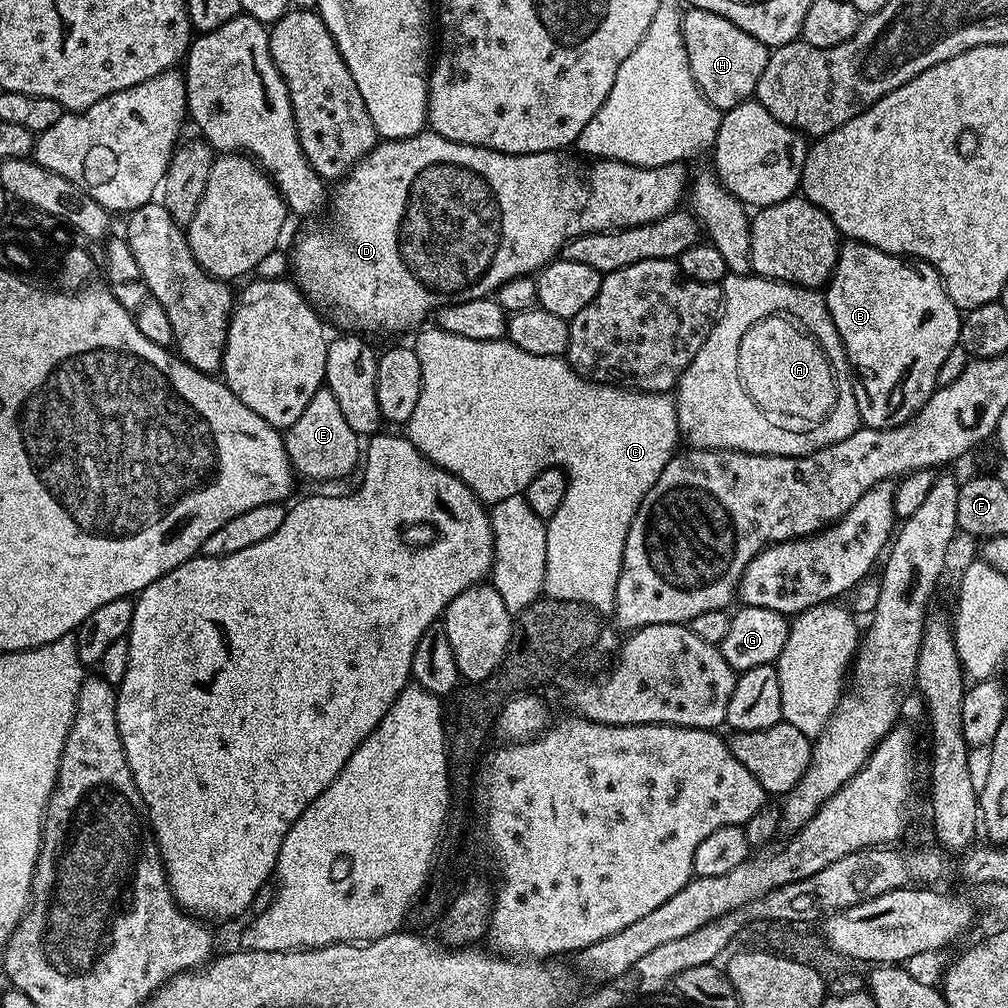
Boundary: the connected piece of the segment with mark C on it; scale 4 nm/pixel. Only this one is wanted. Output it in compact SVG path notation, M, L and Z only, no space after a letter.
M428 326L415 333L414 347L418 354L418 362L422 362L422 390L418 394L418 406L414 406L414 414L410 414L406 425L406 435L422 455L430 462L446 470L455 479L466 482L482 502L487 501L488 488L504 488L500 490L527 490L530 482L542 474L547 468L563 468L568 476L566 498L562 498L562 506L548 521L546 530L546 578L543 595L549 600L565 600L588 604L601 614L611 613L616 606L618 590L618 574L622 570L622 554L626 546L626 534L630 534L630 522L634 522L634 514L638 514L638 506L642 506L642 498L658 482L658 474L666 470L666 466L678 451L682 437L678 426L675 395L667 392L637 392L635 388L621 388L614 384L599 384L579 376L568 365L567 359L542 354L526 354L518 346L514 346L506 338L499 340L475 340L462 338L462 334L450 334L435 326Z

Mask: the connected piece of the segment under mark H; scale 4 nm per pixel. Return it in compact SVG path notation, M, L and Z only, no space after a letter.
M689 7L683 17L680 33L700 93L721 110L733 108L749 99L755 93L758 78L762 78L762 70L766 70L770 49L758 42L758 38L746 34L746 30L734 26L734 22L714 14L708 8Z

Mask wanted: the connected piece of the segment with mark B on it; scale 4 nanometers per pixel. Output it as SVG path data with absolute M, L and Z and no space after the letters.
M845 239L840 245L840 253L836 256L836 265L832 271L832 277L828 280L826 287L823 289L824 304L828 308L830 318L840 335L840 346L842 349L843 359L848 361L848 367L851 375L856 375L856 381L851 381L852 396L856 399L855 415L860 417L860 423L866 428L897 428L902 426L910 418L922 410L922 406L929 400L938 387L938 369L942 367L942 362L950 354L950 350L958 347L960 342L960 322L962 319L961 309L954 306L942 278L931 266L922 260L914 260L894 254L886 254L869 244L863 244L857 240Z

